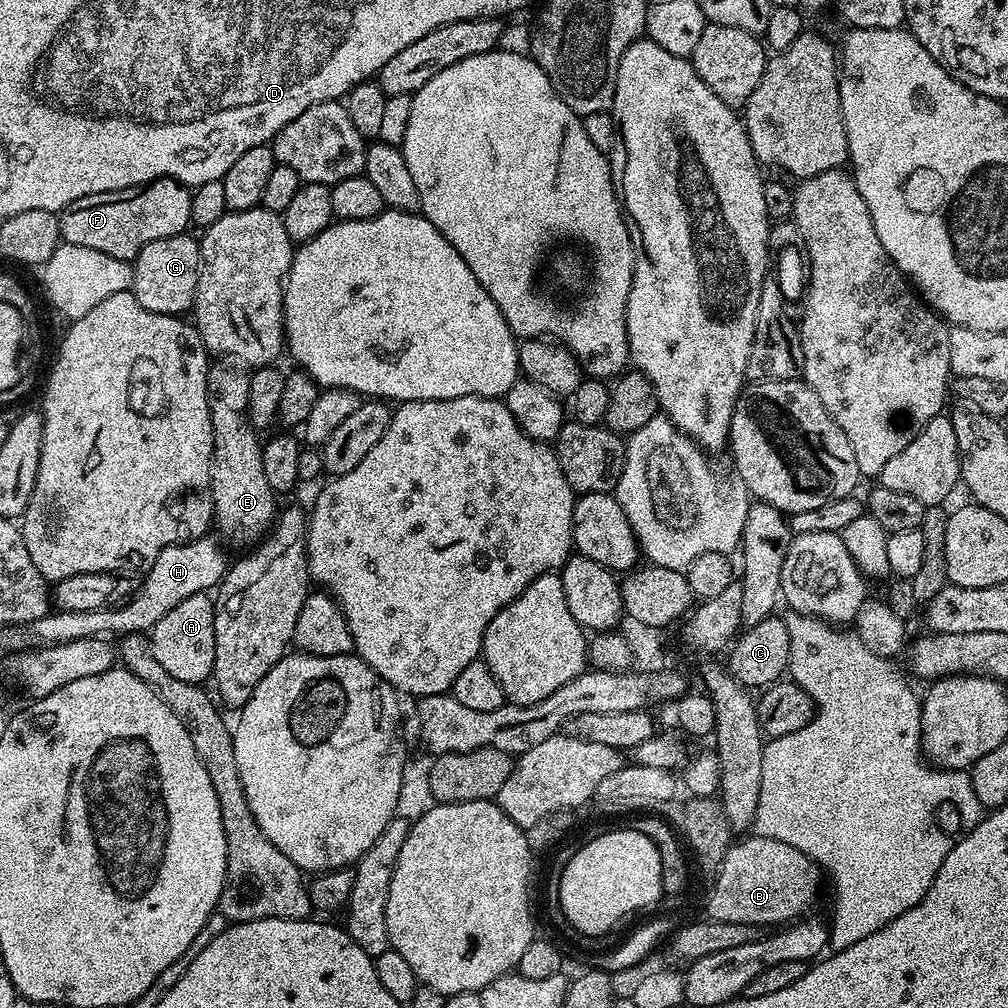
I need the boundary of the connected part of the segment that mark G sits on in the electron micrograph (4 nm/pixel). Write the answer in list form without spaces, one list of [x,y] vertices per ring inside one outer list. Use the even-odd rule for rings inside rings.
[[[181,234],[170,238],[158,238],[150,246],[142,246],[132,264],[131,292],[154,314],[180,316],[196,302],[198,278],[200,277],[200,241],[192,234]]]

